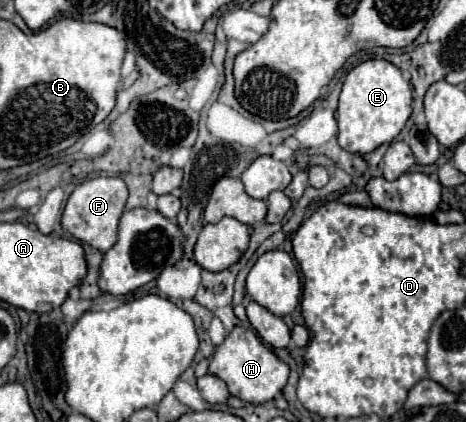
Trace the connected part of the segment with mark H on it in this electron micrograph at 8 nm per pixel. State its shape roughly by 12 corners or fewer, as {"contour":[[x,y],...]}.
{"contour":[[252,330],[216,346],[208,374],[232,396],[264,404],[290,368]]}

